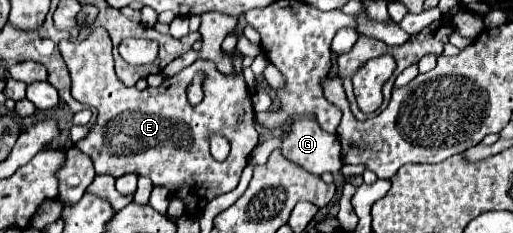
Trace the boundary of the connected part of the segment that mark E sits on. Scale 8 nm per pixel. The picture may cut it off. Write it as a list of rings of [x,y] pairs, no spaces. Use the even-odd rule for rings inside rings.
[[[94,27],[80,43],[64,39],[58,47],[70,69],[74,99],[98,109],[98,121],[90,135],[76,145],[90,155],[98,175],[110,173],[120,177],[138,173],[150,177],[154,185],[164,185],[174,191],[174,195],[184,201],[186,213],[194,217],[202,213],[208,199],[236,189],[242,169],[246,167],[252,149],[258,145],[252,99],[242,75],[242,55],[232,53],[234,75],[220,73],[214,61],[198,59],[178,75],[166,79],[158,89],[146,87],[144,91],[138,91],[136,87],[126,87],[118,81],[112,41],[104,27]],[[198,71],[206,73],[204,101],[192,107],[186,91]],[[212,133],[226,135],[232,145],[232,151],[224,161],[216,161],[210,155],[208,139]]]

